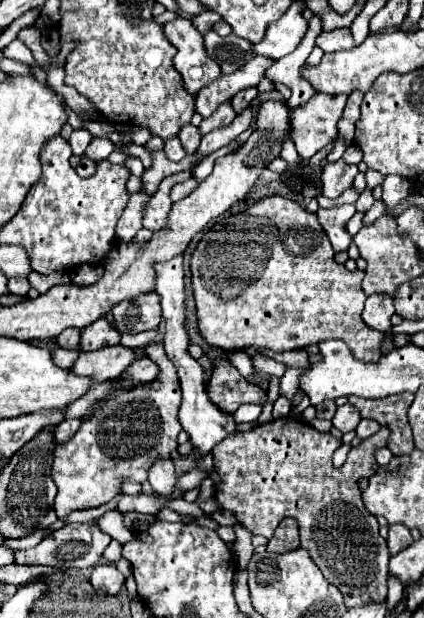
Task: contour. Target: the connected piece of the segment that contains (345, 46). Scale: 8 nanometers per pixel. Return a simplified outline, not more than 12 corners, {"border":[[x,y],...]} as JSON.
{"border":[[348,28],[322,32],[316,46],[324,52],[352,50],[354,38]]}

